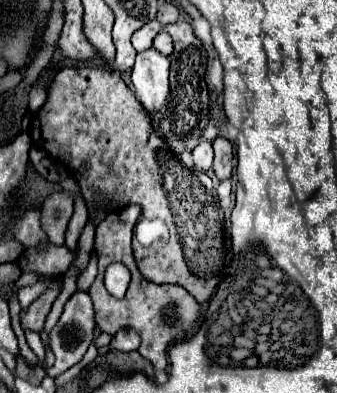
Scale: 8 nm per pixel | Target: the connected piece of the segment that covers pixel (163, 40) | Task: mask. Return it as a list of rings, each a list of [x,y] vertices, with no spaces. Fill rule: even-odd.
[[[164,29],[156,35],[152,47],[156,47],[156,49],[158,49],[160,53],[164,53],[164,55],[170,55],[170,53],[172,53],[172,39],[168,37],[168,33],[164,33]]]

